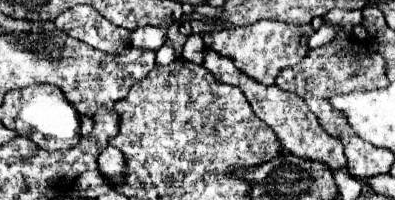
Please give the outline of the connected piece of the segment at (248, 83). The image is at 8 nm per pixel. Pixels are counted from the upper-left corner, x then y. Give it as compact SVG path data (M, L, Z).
M206 50L204 62L202 64L208 69L214 78L222 84L228 84L228 82L238 82L240 90L244 92L244 96L248 98L252 110L256 112L256 116L260 120L264 120L272 130L274 134L278 136L280 144L284 150L300 156L300 158L310 158L310 160L320 160L320 162L326 162L330 166L330 170L336 170L336 168L342 168L346 166L346 156L344 156L344 146L340 142L340 138L332 138L318 122L316 114L308 110L308 106L304 104L304 100L292 92L286 92L282 88L278 88L276 84L274 86L264 86L252 78L248 78L244 72L236 70L236 66L232 66L232 62L228 62L228 58L220 58L213 50Z

